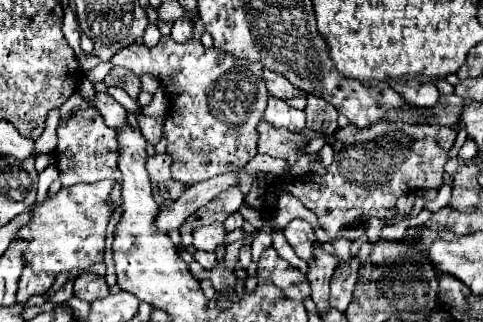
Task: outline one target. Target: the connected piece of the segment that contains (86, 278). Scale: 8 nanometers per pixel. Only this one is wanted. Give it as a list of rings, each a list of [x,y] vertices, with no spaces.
[[[84,274],[74,282],[74,296],[78,296],[80,300],[86,300],[86,302],[104,298],[104,296],[108,296],[108,284],[100,276]]]

